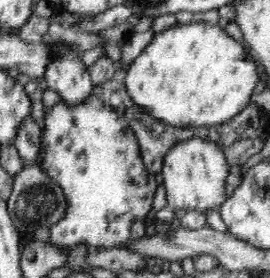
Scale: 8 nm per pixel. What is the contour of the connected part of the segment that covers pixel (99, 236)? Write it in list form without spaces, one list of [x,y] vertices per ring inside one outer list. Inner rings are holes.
[[[93,95],[85,104],[73,108],[63,101],[45,108],[45,119],[41,123],[44,137],[38,165],[63,188],[65,196],[69,198],[67,216],[50,227],[50,244],[67,251],[68,255],[79,245],[85,245],[88,251],[105,251],[135,243],[146,235],[146,219],[158,186],[155,174],[145,167],[138,140],[129,122]]]

